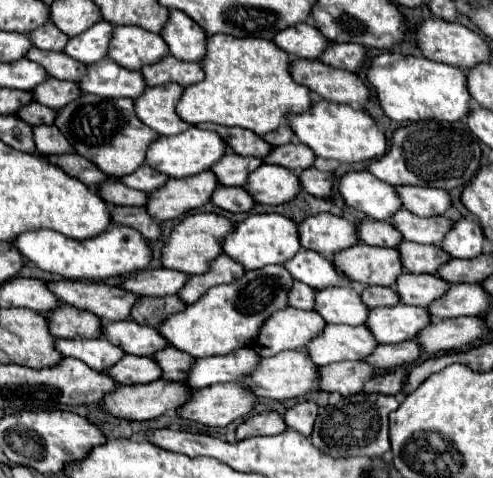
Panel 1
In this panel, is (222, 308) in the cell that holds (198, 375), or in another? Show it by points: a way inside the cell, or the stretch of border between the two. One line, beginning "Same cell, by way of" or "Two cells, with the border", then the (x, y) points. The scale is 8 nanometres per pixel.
Two cells, with the border (196, 359), (203, 359), (207, 356), (230, 355), (231, 352), (234, 352), (239, 348), (251, 346)

